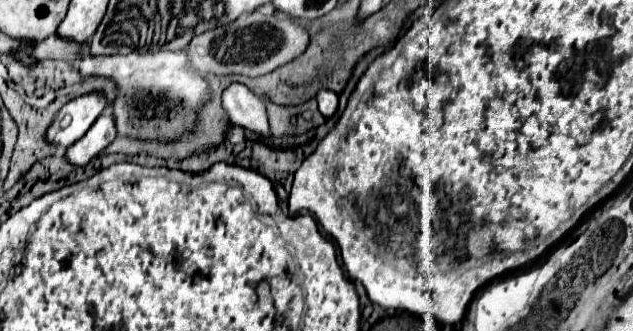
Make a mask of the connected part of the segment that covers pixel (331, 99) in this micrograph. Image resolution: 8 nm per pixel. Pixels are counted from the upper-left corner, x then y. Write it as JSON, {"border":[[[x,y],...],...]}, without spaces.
{"border":[[[321,89],[319,95],[317,95],[317,103],[319,103],[319,111],[325,119],[333,117],[335,111],[337,111],[337,105],[339,105],[339,99],[333,91],[327,91],[327,89]]]}

